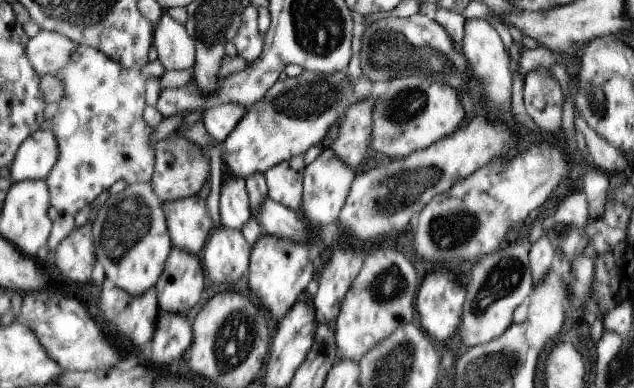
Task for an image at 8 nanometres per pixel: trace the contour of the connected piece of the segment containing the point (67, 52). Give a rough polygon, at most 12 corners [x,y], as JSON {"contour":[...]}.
{"contour":[[40,30],[24,51],[42,77],[67,66],[78,43]]}

